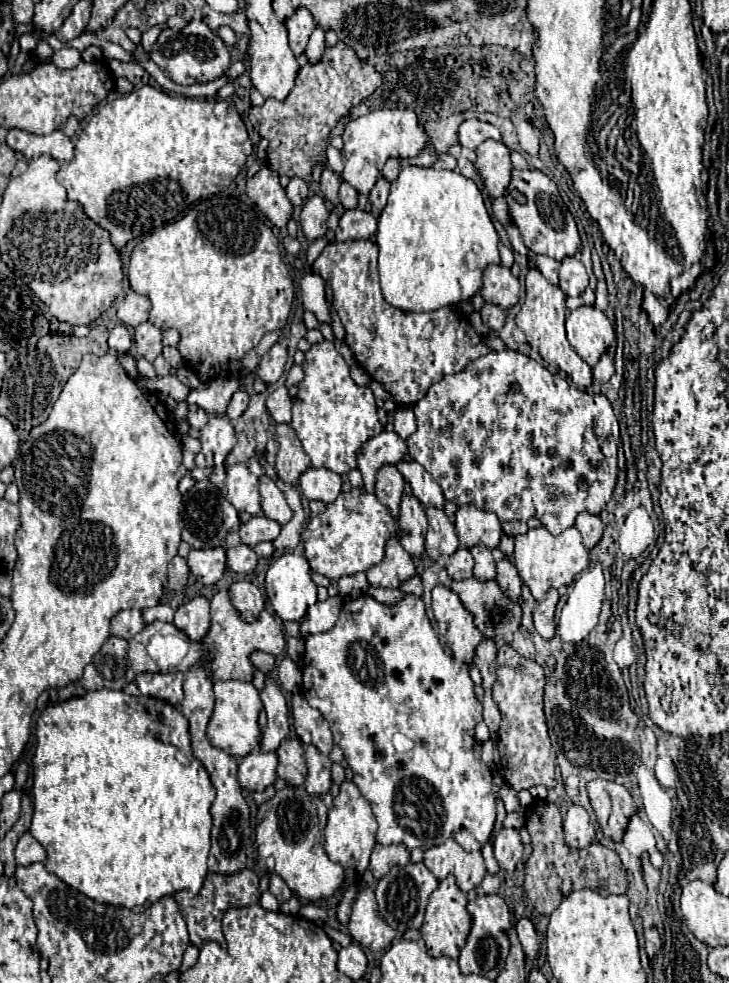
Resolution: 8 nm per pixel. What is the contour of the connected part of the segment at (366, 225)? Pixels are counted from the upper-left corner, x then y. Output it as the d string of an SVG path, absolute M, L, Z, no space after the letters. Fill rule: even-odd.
M350 209L344 211L344 215L340 217L340 225L336 229L336 241L368 239L372 233L376 233L376 217L360 209Z

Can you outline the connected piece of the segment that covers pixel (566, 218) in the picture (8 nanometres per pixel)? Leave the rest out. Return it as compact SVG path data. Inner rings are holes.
M528 167L528 169L512 169L512 179L506 191L506 201L510 207L510 219L512 223L518 227L524 243L528 249L532 249L534 253L542 253L548 255L552 259L562 261L564 257L572 257L578 249L580 249L580 235L576 229L576 223L568 211L568 207L564 205L558 187L538 169ZM512 191L520 191L526 195L526 203L518 205L512 199Z

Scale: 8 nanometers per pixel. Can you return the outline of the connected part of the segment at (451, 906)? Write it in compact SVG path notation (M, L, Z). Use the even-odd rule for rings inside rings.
M448 875L446 879L440 881L438 889L430 895L426 915L424 915L424 923L420 927L420 933L422 933L422 939L426 943L428 955L458 959L458 955L460 955L460 951L466 943L468 931L470 931L470 915L466 911L466 903L468 903L468 897L466 897L466 893L462 893L456 887L454 875Z

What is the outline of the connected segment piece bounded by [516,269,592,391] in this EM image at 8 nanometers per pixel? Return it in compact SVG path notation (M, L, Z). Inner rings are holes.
M530 269L526 275L526 299L516 315L516 325L524 331L528 345L540 353L544 363L558 367L566 377L572 379L572 383L586 391L592 385L592 369L590 365L570 347L564 331L564 315L566 315L566 295L560 291L560 287L550 285L538 269Z

